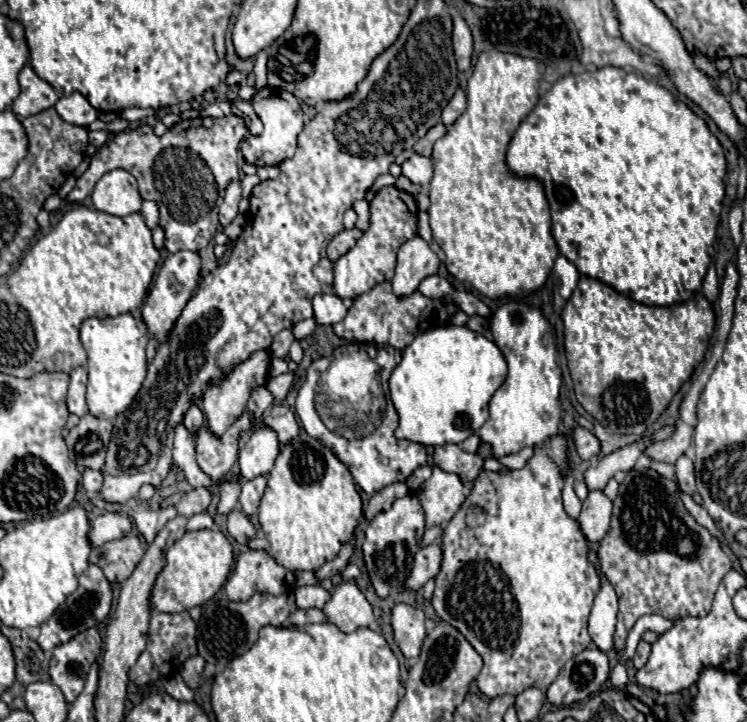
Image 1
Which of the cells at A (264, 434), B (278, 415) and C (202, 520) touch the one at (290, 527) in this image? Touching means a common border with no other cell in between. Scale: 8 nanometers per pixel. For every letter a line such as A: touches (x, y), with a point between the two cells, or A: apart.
A: touches (275, 459)
B: touches (291, 440)
C: apart

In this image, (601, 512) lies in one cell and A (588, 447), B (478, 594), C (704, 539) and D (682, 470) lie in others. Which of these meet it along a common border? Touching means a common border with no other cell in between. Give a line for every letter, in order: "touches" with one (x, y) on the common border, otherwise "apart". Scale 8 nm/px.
A: apart
B: touches (583, 533)
C: touches (609, 523)
D: apart

